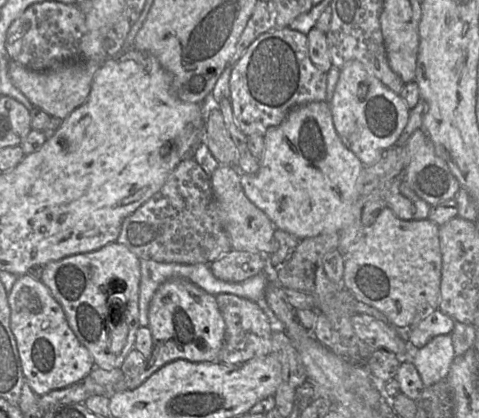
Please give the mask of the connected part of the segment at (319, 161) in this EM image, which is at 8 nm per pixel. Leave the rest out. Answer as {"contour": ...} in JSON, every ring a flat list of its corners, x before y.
{"contour":[[326,101,311,102,292,110,278,126,264,135,264,155,255,174,246,174,231,165,240,177,247,198,272,221,276,229,286,231,300,240,322,234,340,232,350,222,350,215,361,197,361,175,364,165,337,134]]}

